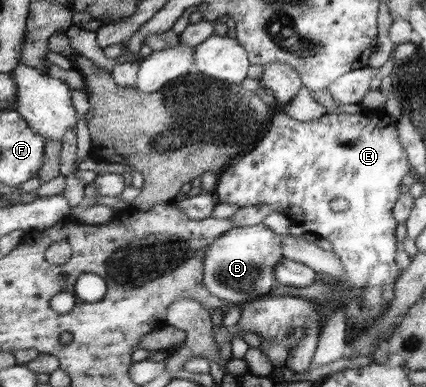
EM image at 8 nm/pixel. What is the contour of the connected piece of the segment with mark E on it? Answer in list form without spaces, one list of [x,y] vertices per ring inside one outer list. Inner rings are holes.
[[[364,107],[365,110],[361,114],[328,114],[322,115],[317,119],[310,122],[302,122],[292,118],[283,111],[275,112],[272,116],[271,125],[268,127],[266,134],[263,136],[262,141],[255,146],[253,151],[249,151],[242,155],[242,157],[236,158],[230,166],[228,166],[221,174],[217,175],[217,183],[213,189],[214,194],[218,199],[218,203],[233,203],[233,205],[239,205],[239,207],[252,206],[267,204],[270,205],[274,211],[283,213],[289,217],[293,223],[299,223],[302,225],[307,233],[311,232],[313,235],[317,235],[320,238],[327,239],[333,249],[331,251],[335,252],[339,259],[342,261],[342,266],[344,267],[344,273],[338,277],[337,280],[333,278],[329,279],[329,285],[333,286],[334,292],[331,296],[325,296],[320,298],[318,304],[320,305],[320,321],[321,325],[327,323],[328,319],[335,313],[338,307],[341,307],[344,316],[346,317],[347,329],[350,336],[357,335],[362,329],[372,326],[375,318],[386,308],[389,302],[385,302],[381,294],[386,289],[392,289],[394,283],[396,282],[397,275],[397,261],[395,261],[395,251],[397,251],[397,237],[395,237],[395,229],[397,229],[397,222],[394,218],[393,207],[395,202],[398,201],[399,194],[401,193],[401,179],[407,174],[409,174],[409,161],[407,161],[407,155],[399,143],[399,137],[397,137],[397,129],[395,129],[395,122],[393,118],[388,114],[379,114],[375,112],[375,109],[369,109]],[[343,197],[349,201],[349,208],[345,212],[333,212],[331,210],[332,199],[339,199]],[[343,290],[351,290],[350,295],[342,295],[340,292]]]

